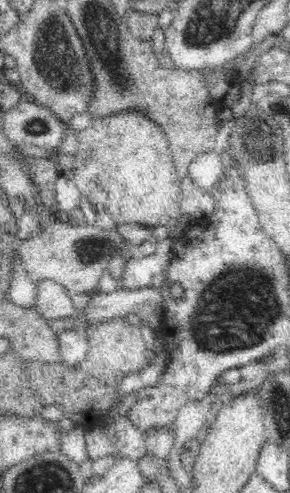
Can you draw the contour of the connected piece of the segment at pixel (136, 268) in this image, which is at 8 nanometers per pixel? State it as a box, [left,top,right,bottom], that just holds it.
[120,239,172,289]

